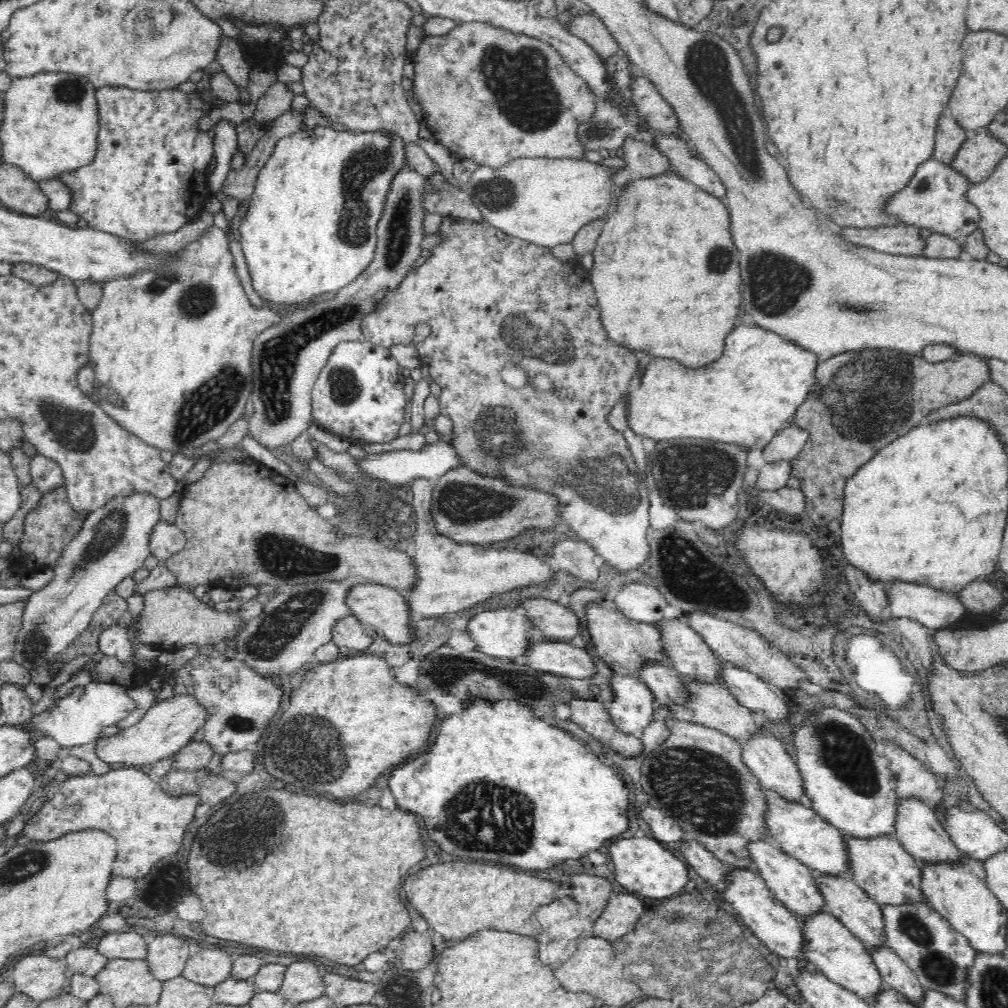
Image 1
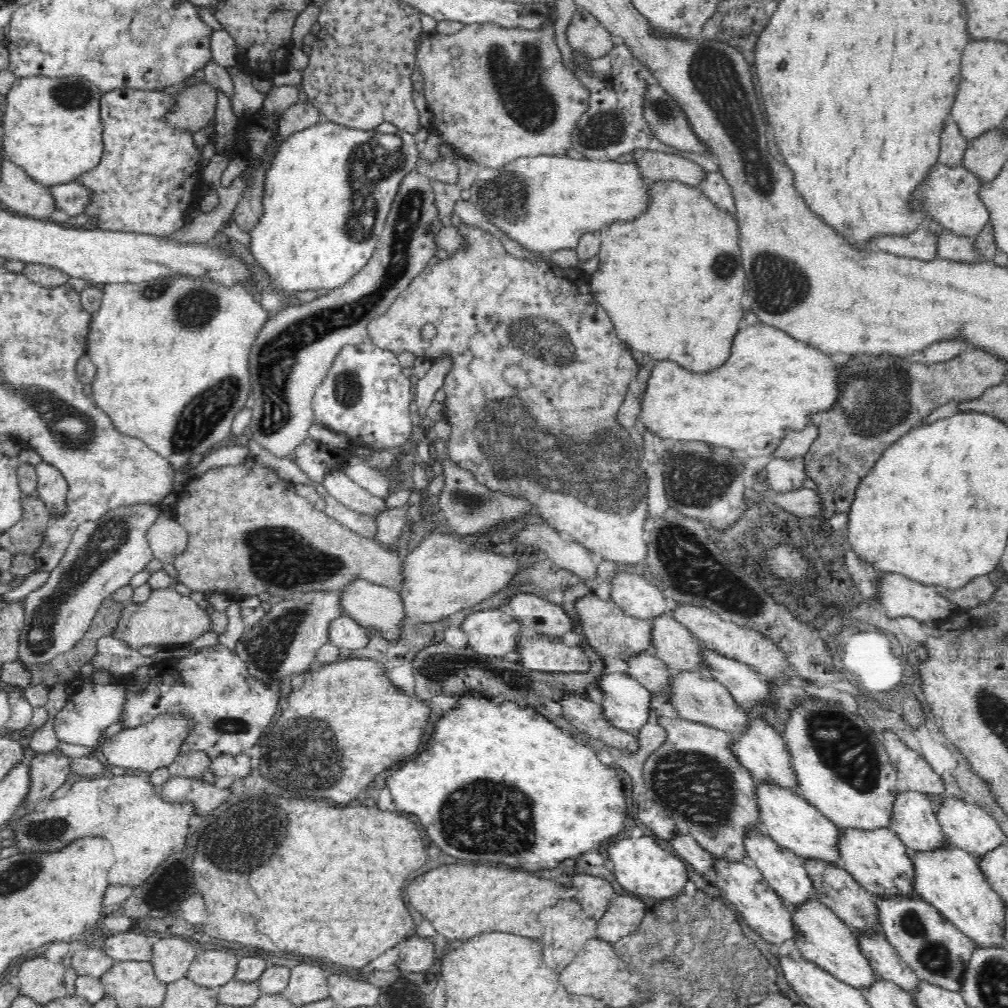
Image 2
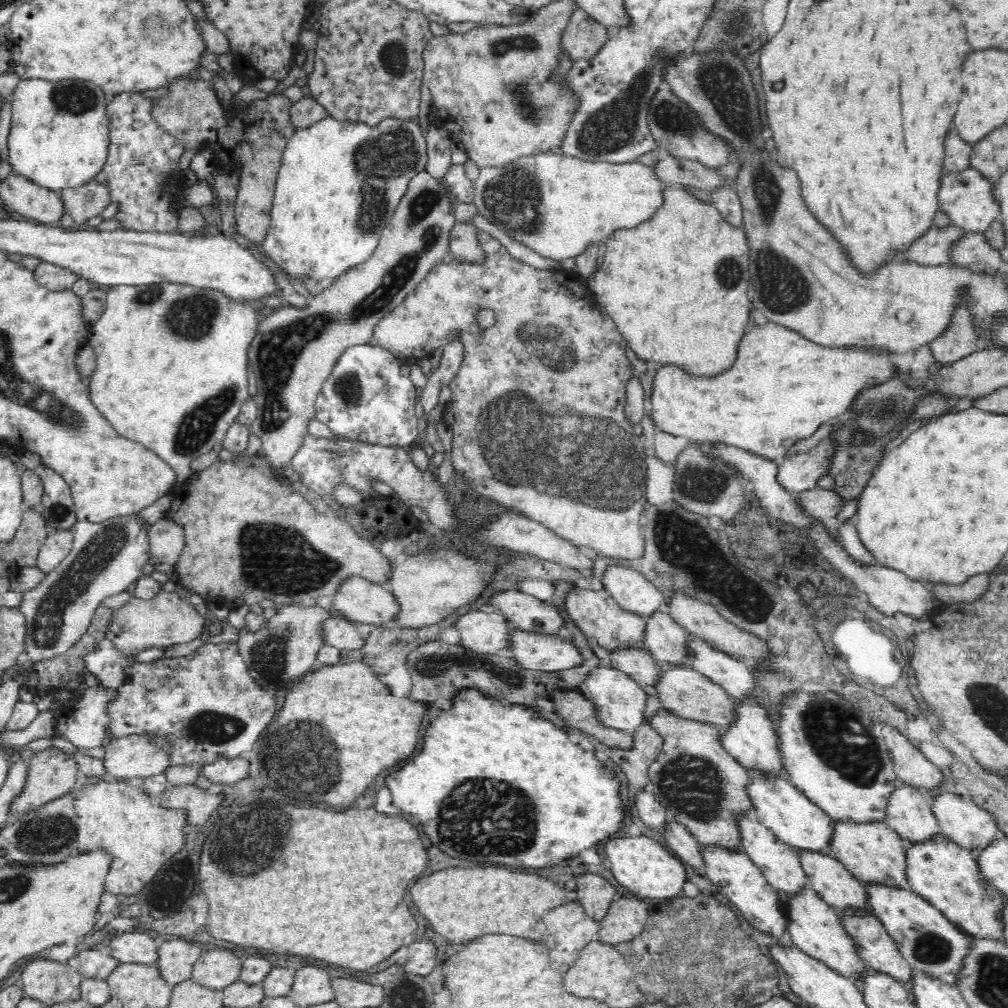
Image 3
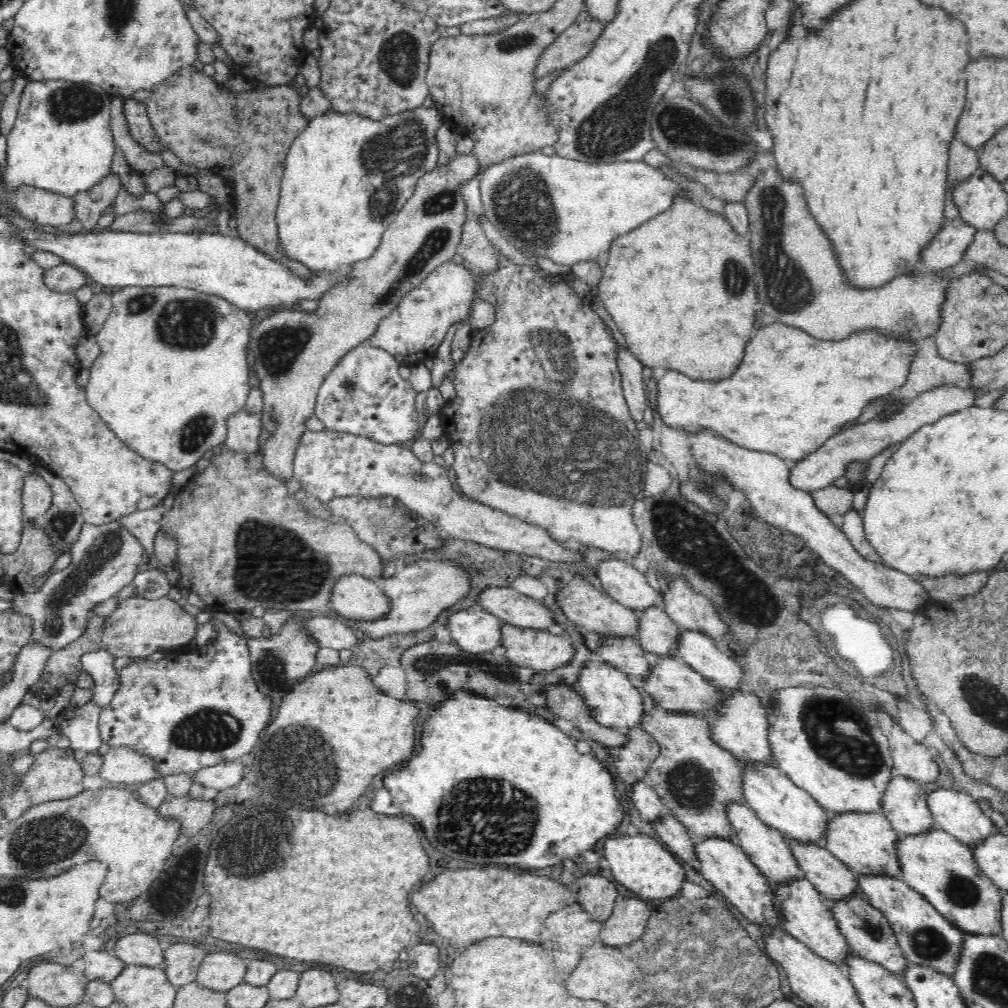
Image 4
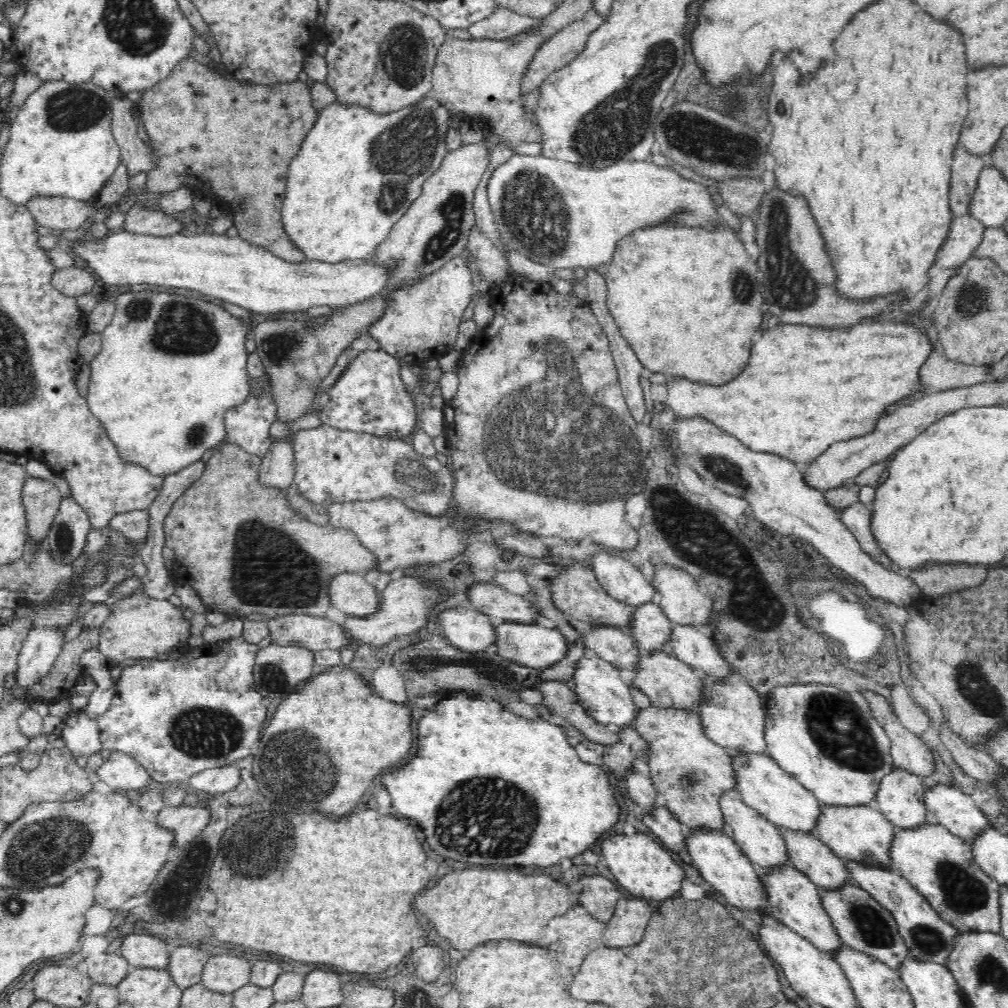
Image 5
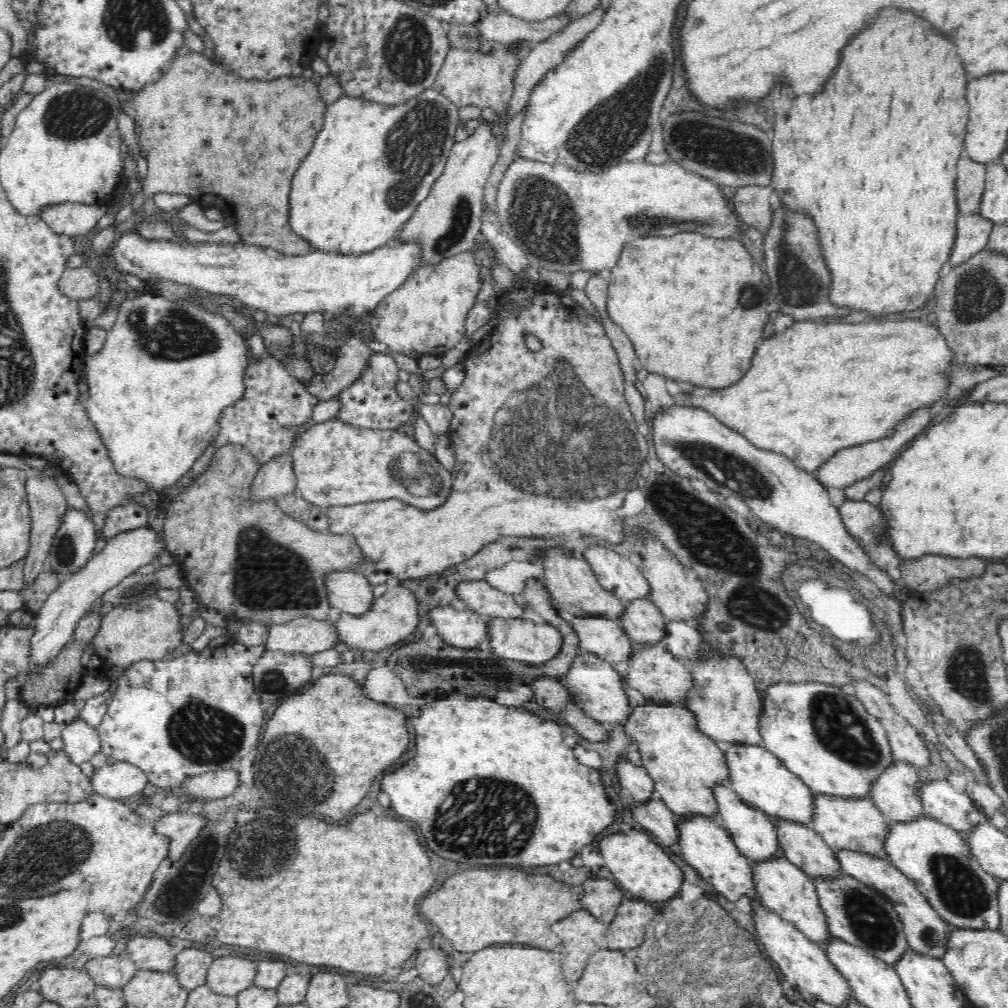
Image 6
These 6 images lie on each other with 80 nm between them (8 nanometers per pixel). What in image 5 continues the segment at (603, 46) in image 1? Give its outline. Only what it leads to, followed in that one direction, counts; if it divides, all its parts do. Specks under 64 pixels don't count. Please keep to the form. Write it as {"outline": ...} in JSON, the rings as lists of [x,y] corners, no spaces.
{"outline":[[[593,8],[588,9],[582,18],[571,22],[566,28],[556,32],[550,40],[544,42],[543,46],[536,50],[532,62],[530,62],[530,66],[526,70],[523,82],[524,94],[538,88],[544,82],[544,79],[548,78],[556,70],[562,70],[564,66],[568,66],[572,61],[575,61],[584,52],[586,44],[588,44],[588,38],[602,26],[604,21],[605,19],[598,16]]]}

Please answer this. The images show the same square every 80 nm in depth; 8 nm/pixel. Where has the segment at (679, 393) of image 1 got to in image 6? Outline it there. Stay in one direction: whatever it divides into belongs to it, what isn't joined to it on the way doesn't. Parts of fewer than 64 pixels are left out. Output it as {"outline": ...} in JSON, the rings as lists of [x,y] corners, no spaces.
{"outline":[[[911,318],[856,324],[800,321],[758,344],[752,366],[740,382],[728,388],[683,384],[686,392],[680,406],[700,408],[744,436],[756,449],[783,455],[812,474],[836,450],[879,439],[891,433],[893,424],[912,409],[939,403],[949,390],[943,370],[952,360],[951,350],[929,321]]]}

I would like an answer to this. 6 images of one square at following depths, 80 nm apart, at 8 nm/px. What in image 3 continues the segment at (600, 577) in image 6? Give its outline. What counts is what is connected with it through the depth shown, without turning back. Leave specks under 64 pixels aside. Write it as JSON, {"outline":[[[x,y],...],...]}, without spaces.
{"outline":[[[622,564],[610,565],[604,572],[603,582],[604,590],[626,612],[647,618],[665,609],[667,596],[640,571]]]}

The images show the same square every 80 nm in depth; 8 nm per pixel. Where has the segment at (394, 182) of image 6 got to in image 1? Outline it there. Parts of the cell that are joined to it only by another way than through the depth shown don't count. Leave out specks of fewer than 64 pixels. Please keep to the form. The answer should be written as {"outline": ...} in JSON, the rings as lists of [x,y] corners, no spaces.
{"outline":[[[324,128],[310,130],[310,132],[298,130],[295,133],[275,140],[272,152],[268,155],[266,162],[258,169],[258,174],[256,174],[254,191],[252,196],[246,200],[248,202],[248,210],[246,210],[244,218],[237,218],[235,224],[237,240],[240,242],[242,252],[244,252],[244,258],[246,258],[246,268],[248,268],[252,290],[263,300],[262,304],[264,306],[282,312],[304,309],[305,307],[310,307],[316,298],[333,295],[336,291],[348,286],[348,284],[354,282],[356,278],[366,272],[377,249],[375,224],[384,212],[384,203],[386,202],[388,188],[390,188],[390,179],[405,164],[403,162],[405,159],[403,158],[403,144],[404,142],[401,138],[392,136],[385,131],[352,133],[348,130]]]}

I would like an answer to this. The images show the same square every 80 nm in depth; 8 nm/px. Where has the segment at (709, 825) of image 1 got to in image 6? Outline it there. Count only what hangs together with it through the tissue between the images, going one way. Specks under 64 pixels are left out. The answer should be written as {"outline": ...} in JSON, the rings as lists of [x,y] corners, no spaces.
{"outline":[[[652,703],[637,706],[633,709],[631,718],[623,724],[625,730],[638,744],[642,766],[653,780],[653,785],[660,794],[665,805],[679,818],[703,816],[708,820],[718,821],[718,801],[715,798],[715,788],[724,786],[730,780],[730,770],[727,765],[726,754],[716,746],[716,742],[706,736],[697,726],[694,711],[686,706],[660,706]]]}

